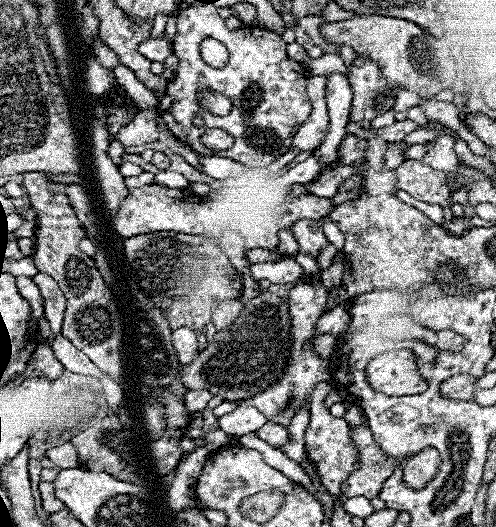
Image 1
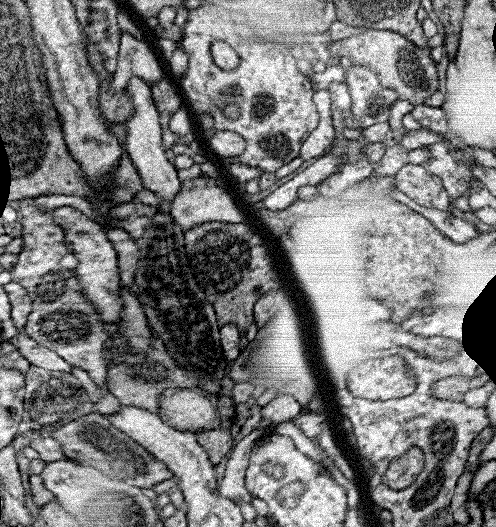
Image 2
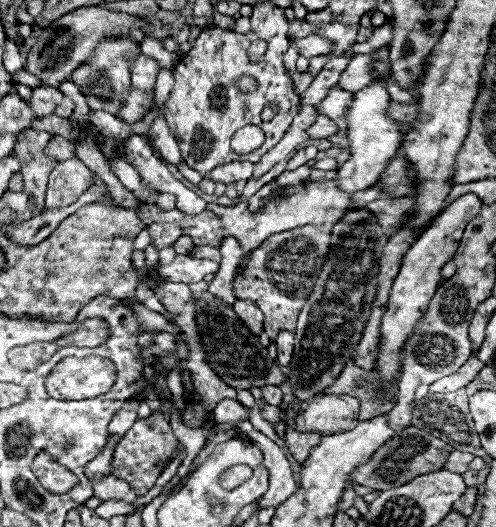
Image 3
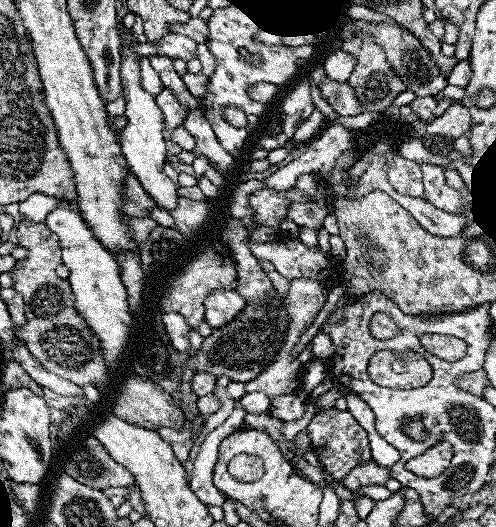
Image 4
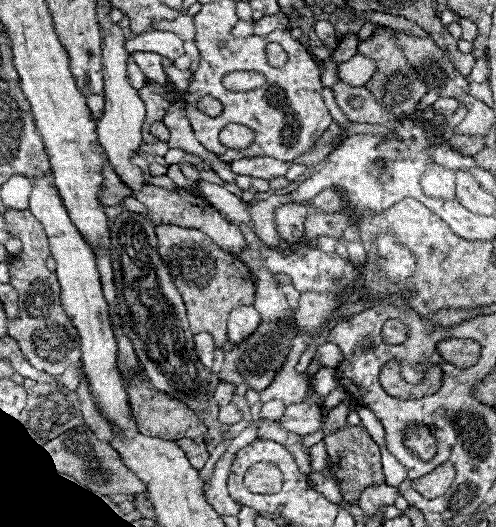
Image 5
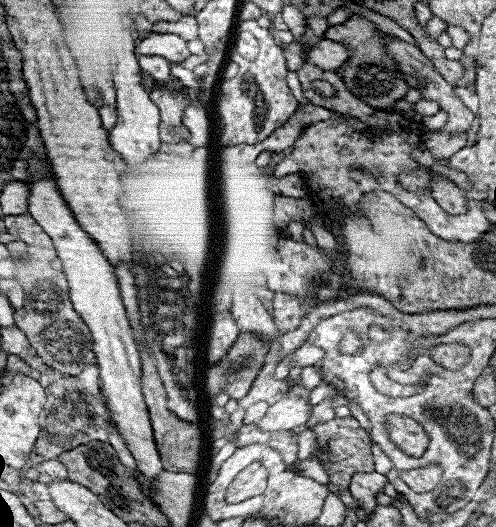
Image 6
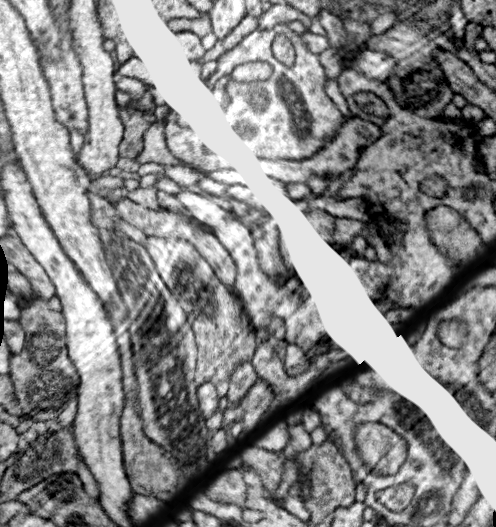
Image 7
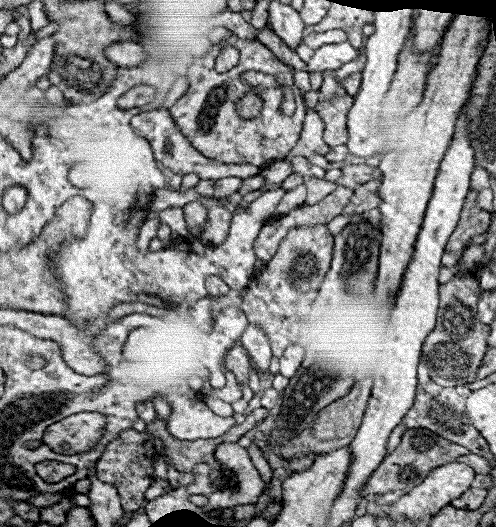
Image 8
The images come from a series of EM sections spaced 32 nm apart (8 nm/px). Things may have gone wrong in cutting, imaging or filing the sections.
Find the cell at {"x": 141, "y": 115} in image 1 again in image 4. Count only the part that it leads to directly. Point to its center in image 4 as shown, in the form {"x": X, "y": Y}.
{"x": 186, "y": 141}

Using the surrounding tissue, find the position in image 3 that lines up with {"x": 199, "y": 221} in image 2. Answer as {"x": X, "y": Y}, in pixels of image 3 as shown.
{"x": 314, "y": 223}

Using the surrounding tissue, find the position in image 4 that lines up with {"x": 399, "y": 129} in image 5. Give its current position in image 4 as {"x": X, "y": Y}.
{"x": 376, "y": 124}

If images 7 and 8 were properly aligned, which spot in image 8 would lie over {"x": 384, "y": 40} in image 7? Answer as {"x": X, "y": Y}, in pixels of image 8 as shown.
{"x": 119, "y": 31}

